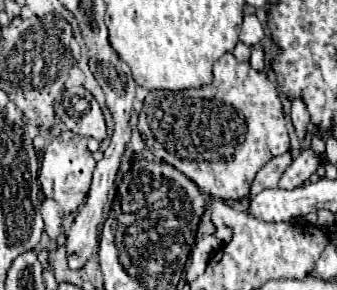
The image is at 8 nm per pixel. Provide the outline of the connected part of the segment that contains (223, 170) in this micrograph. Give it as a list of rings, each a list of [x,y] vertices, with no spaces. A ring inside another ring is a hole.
[[[227,52],[225,56],[221,56],[217,62],[215,62],[215,68],[213,68],[213,82],[207,84],[207,86],[201,86],[201,88],[189,88],[189,90],[153,90],[147,94],[147,98],[143,100],[143,110],[139,112],[139,132],[141,132],[141,138],[145,142],[145,146],[155,154],[155,158],[161,158],[165,162],[169,162],[171,166],[175,166],[177,170],[181,170],[185,176],[189,176],[201,192],[205,192],[207,196],[211,198],[221,198],[221,200],[229,200],[229,202],[237,202],[237,200],[243,200],[249,196],[249,190],[251,190],[251,184],[253,184],[253,178],[255,174],[273,158],[273,156],[281,156],[285,152],[289,152],[291,148],[291,142],[289,142],[289,134],[287,134],[287,128],[285,128],[285,120],[283,120],[283,106],[281,106],[281,98],[279,98],[279,90],[277,90],[277,84],[273,80],[269,80],[269,76],[265,72],[257,72],[249,62],[239,62],[231,52]]]

